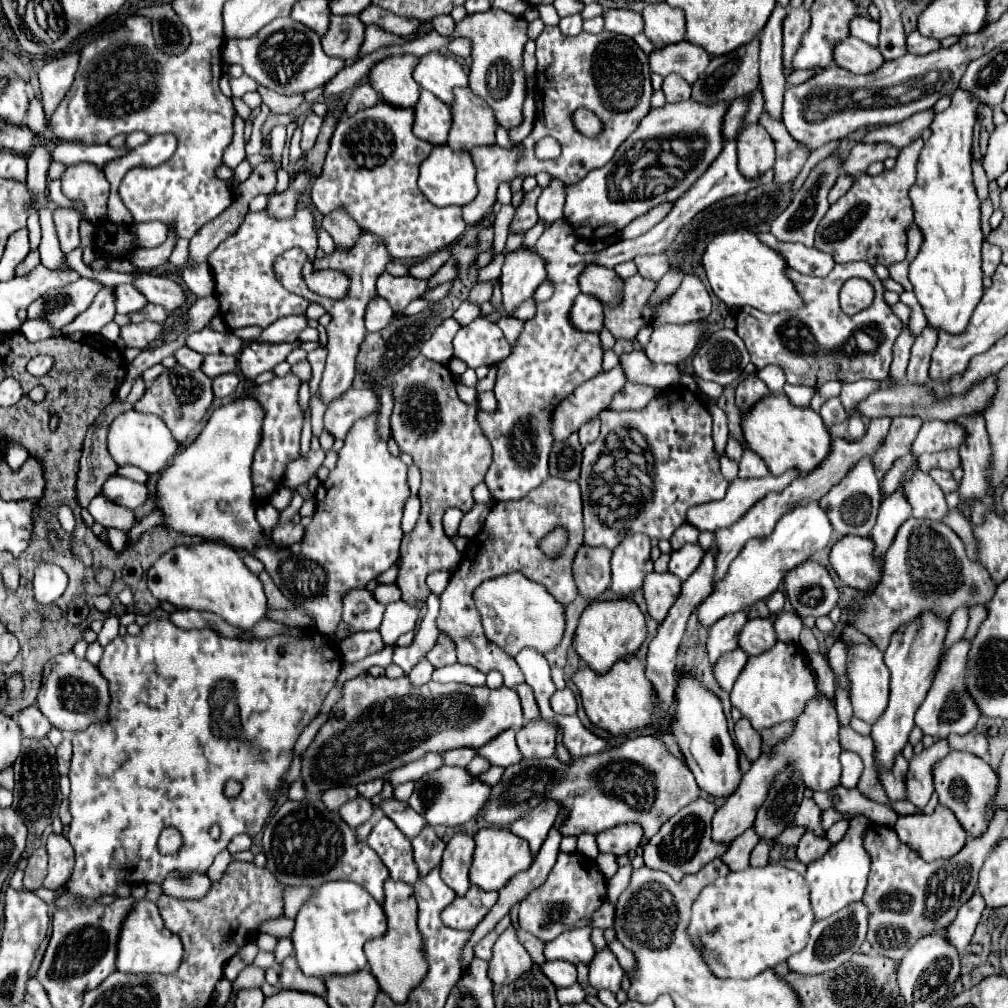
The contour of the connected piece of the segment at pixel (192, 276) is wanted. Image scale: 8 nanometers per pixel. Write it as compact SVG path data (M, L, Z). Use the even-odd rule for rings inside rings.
M202 264L202 266L196 266L196 268L188 268L188 270L184 268L182 280L190 288L190 292L196 294L198 298L202 294L214 292L214 278L212 278L212 270L208 268L208 264Z

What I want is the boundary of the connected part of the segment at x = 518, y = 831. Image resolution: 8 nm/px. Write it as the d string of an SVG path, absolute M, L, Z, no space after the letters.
M554 800L542 802L540 806L532 808L532 812L528 812L524 818L516 820L510 826L510 832L528 840L532 854L536 854L540 850L542 842L546 840L548 830L552 828L556 816L558 816L558 804Z

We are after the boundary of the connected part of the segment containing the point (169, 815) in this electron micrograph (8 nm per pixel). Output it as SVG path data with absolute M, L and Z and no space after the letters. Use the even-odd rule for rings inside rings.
M150 620L142 626L140 634L132 636L118 636L114 638L106 648L104 656L98 664L100 674L108 680L110 692L112 692L112 704L108 706L108 720L104 724L92 724L92 728L74 732L72 744L74 744L74 756L70 764L68 778L72 782L72 792L70 792L70 812L72 812L72 824L68 832L68 840L74 846L76 852L76 868L74 874L68 878L64 888L76 898L76 906L90 906L98 898L106 894L114 894L118 886L122 884L162 884L170 872L178 872L182 878L188 878L192 872L206 874L210 864L214 862L216 854L222 852L230 840L236 834L248 834L256 836L262 832L266 820L270 818L274 806L276 806L276 796L284 786L284 774L290 768L292 762L292 750L302 734L302 730L320 714L322 702L328 692L334 687L338 674L342 670L342 656L338 644L328 644L328 638L320 634L318 630L302 630L300 636L286 636L278 634L272 638L264 640L232 640L226 636L220 636L218 632L212 632L210 628L192 628L192 630L182 630L176 628L170 620ZM286 648L286 654L280 654L278 650ZM228 780L236 780L242 784L242 790L236 798L226 798L224 796L224 784ZM212 824L218 824L222 828L220 840L212 840L208 830ZM174 826L182 832L184 838L184 848L178 854L172 856L162 856L158 852L158 836L164 828Z

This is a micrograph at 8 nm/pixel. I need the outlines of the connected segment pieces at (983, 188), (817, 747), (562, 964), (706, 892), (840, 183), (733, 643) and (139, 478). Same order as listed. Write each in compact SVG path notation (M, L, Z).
M974 158L972 160L972 170L974 170L974 186L976 186L976 192L978 192L978 198L984 200L988 196L988 178L984 176L982 162Z
M818 694L808 702L804 714L798 716L792 736L786 738L784 742L780 742L774 750L760 756L752 764L750 772L746 772L742 776L742 782L736 788L736 792L732 796L728 796L726 802L716 810L716 816L712 816L712 840L730 844L744 830L752 828L754 820L756 820L756 812L768 796L772 778L776 776L776 772L782 772L788 764L794 764L794 768L800 772L806 788L812 788L812 790L836 788L840 784L840 774L842 774L842 766L838 762L840 752L842 752L842 746L838 742L836 710L824 694Z
M566 960L544 962L540 966L540 970L544 972L544 976L548 976L548 980L552 980L552 984L556 988L566 988L566 986L572 986L576 982L576 966L568 964Z
M780 864L730 872L708 884L692 904L688 936L718 978L754 978L800 952L814 914L804 878Z
M842 174L842 176L836 180L834 188L830 190L830 196L828 196L830 204L834 204L838 198L842 198L842 196L850 190L850 186L852 186L852 178L850 178L850 176L846 176L846 174Z
M736 612L736 614L728 614L724 618L720 618L712 628L710 628L710 636L708 636L708 656L710 662L716 664L716 660L738 648L738 634L742 630L742 626L746 624L746 614L744 612Z
M122 466L122 468L118 468L116 474L124 476L124 478L130 478L134 482L142 482L142 484L146 482L146 474L140 468L136 468L136 466Z

